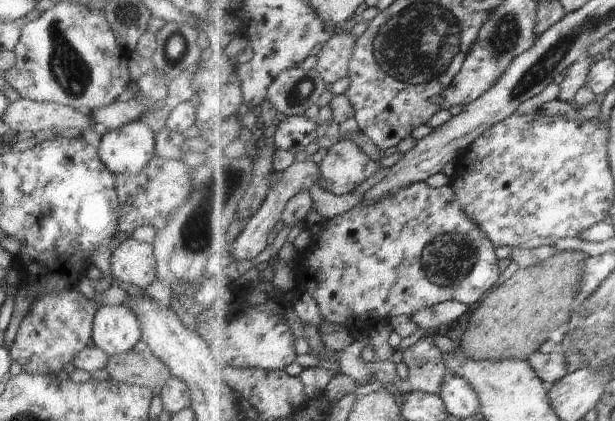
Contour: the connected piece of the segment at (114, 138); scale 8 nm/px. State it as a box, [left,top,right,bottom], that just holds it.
[96,119,155,176]

